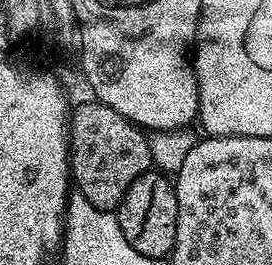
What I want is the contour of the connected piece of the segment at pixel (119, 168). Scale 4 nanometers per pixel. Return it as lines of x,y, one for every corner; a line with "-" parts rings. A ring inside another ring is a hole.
99,102
92,104
80,104
70,112
70,131
67,133
66,160
70,165
70,180
76,183
76,188
85,196
83,199
89,205
93,204
100,212
108,212
119,209
126,190
142,173
153,167
153,158
150,140
136,124
131,124
118,110
110,110
110,106

